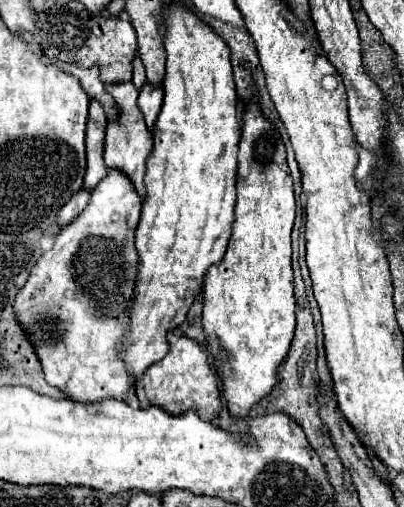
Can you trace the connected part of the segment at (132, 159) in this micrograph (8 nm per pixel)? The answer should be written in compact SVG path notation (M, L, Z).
M119 82L119 84L107 84L105 90L113 96L115 104L119 106L119 122L107 122L107 136L105 136L105 164L109 168L117 168L121 172L125 172L133 186L137 188L139 196L145 196L145 162L147 156L153 150L153 134L147 130L143 114L137 106L137 88L133 86L133 82Z

